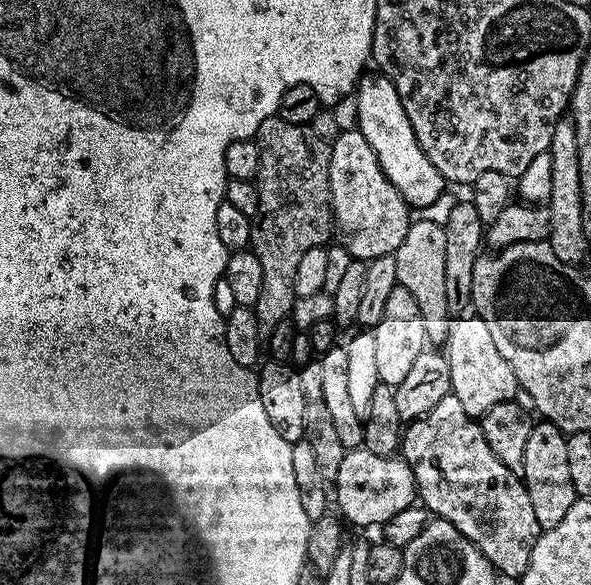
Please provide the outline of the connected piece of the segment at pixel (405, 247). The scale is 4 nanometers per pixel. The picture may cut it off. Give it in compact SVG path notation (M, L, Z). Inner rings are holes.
M416 219L405 234L405 242L393 253L397 262L398 287L409 290L425 318L428 341L446 341L451 329L452 313L445 302L445 230L443 224Z

